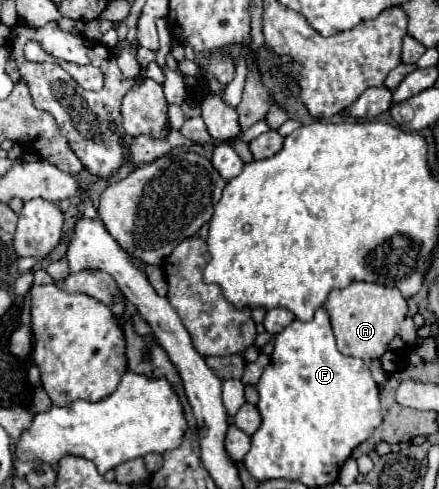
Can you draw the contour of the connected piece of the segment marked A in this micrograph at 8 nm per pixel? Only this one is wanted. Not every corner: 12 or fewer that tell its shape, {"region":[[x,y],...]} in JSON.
{"region":[[365,281],[325,301],[339,351],[381,359],[407,315],[399,289]]}

